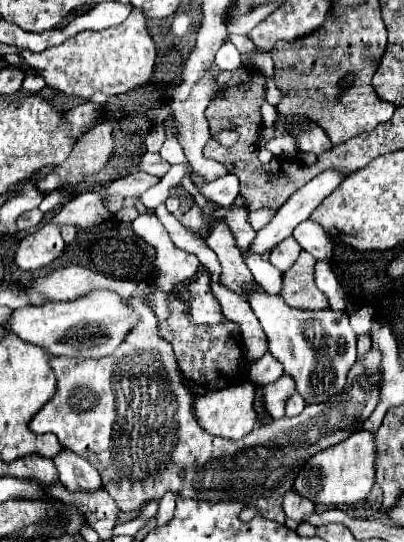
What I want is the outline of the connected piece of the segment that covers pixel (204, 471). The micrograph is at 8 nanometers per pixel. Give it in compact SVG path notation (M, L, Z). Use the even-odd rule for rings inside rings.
M139 296L139 298L131 298L129 308L139 314L141 322L137 322L137 326L133 326L133 332L129 332L129 334L125 336L125 340L123 340L121 346L115 350L115 354L109 354L109 356L105 356L105 358L89 358L89 360L65 358L65 356L51 356L49 366L53 368L53 374L55 374L55 378L57 378L57 392L55 392L55 396L31 418L31 422L29 422L29 428L31 428L33 432L37 432L37 434L53 432L53 434L59 438L59 442L61 442L63 448L69 448L69 450L75 452L77 456L89 460L89 462L97 468L97 472L101 474L103 486L105 486L105 490L113 496L113 500L117 502L119 510L137 512L137 510L141 510L141 506L143 506L145 502L149 502L149 500L157 500L157 502L159 502L165 492L175 492L175 494L181 494L181 496L185 496L185 498L207 500L207 502L219 502L219 500L241 502L241 504L245 504L245 510L243 510L243 514L241 514L241 520L251 520L255 514L261 514L263 518L269 518L269 520L275 520L275 522L285 524L285 518L287 518L287 516L285 516L285 512L283 512L283 508L281 508L283 494L293 486L293 480L295 480L295 476L299 474L301 466L305 466L305 462L307 462L313 454L317 454L317 452L321 452L321 450L325 450L325 448L329 448L329 446L333 446L333 444L337 444L337 442L343 442L345 438L349 438L349 434L361 430L363 422L365 422L365 420L371 416L371 412L377 408L379 394L381 394L381 392L379 392L379 390L381 390L381 388L379 388L379 386L381 386L381 368L379 368L377 362L371 362L371 360L369 360L369 362L365 362L365 364L363 364L363 362L361 362L361 364L355 364L355 366L349 370L349 374L347 374L349 380L347 380L345 390L343 390L341 394L335 394L335 396L333 396L329 402L325 402L325 404L307 404L305 410L303 410L299 416L295 416L295 418L283 416L283 418L279 418L279 420L271 420L269 424L257 424L257 426L247 434L247 438L241 438L241 440L225 440L225 438L211 436L211 434L207 434L205 430L201 430L201 426L193 420L193 418L195 418L195 416L193 416L193 392L191 392L191 390L181 382L181 378L179 378L179 366L177 366L177 360L175 360L175 356L173 356L173 350L169 348L169 342L161 340L161 338L155 334L155 330L157 330L157 316L155 316L155 312L151 310L151 306L149 306L141 296Z

